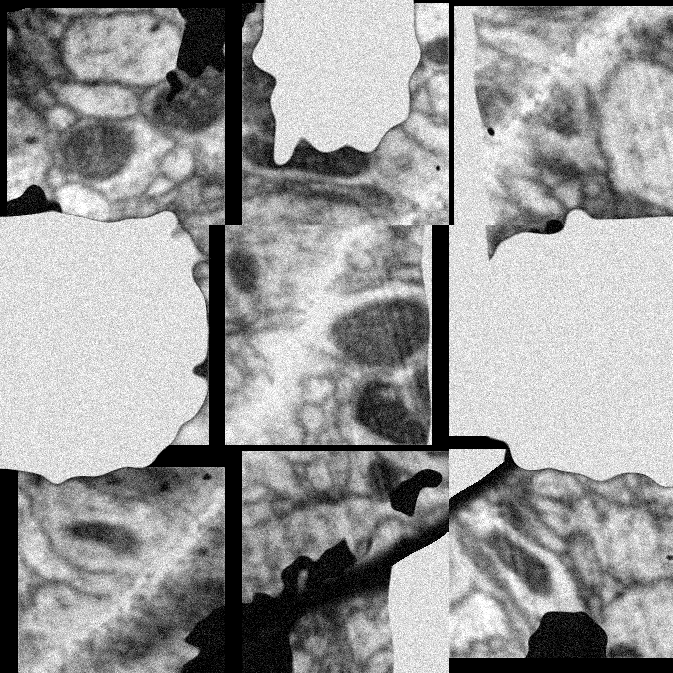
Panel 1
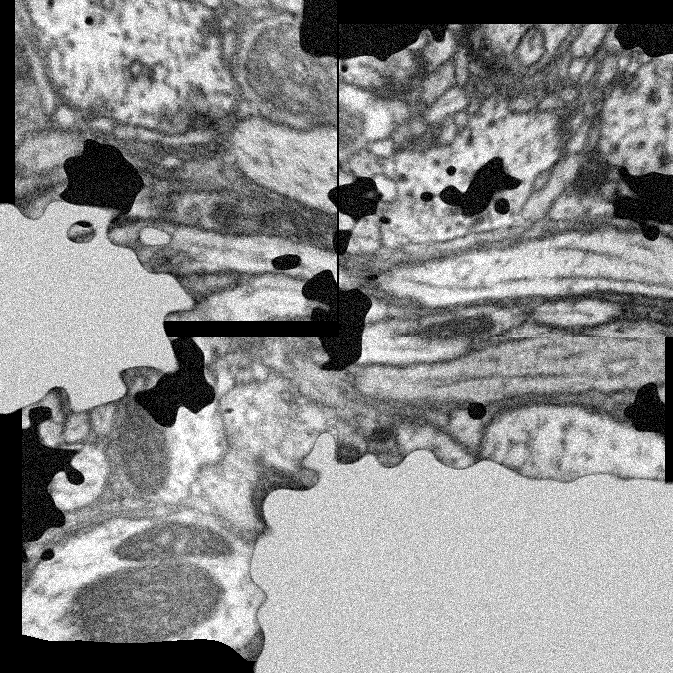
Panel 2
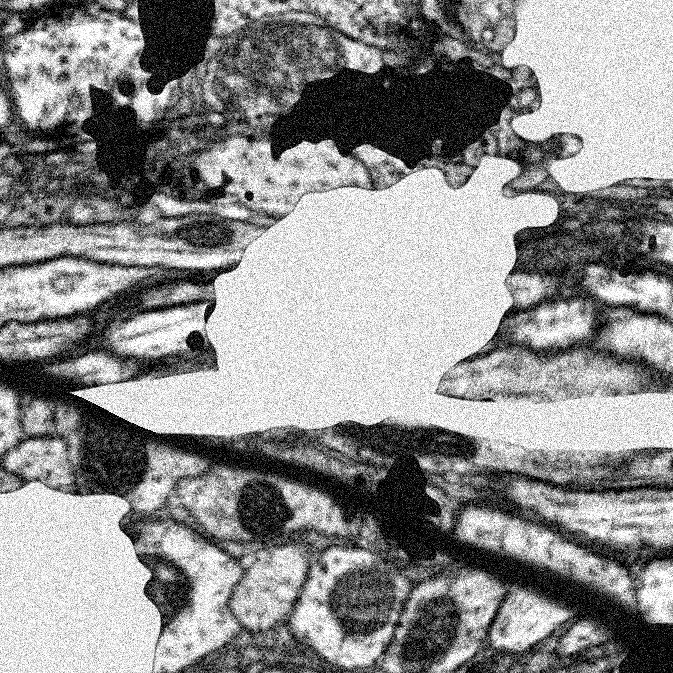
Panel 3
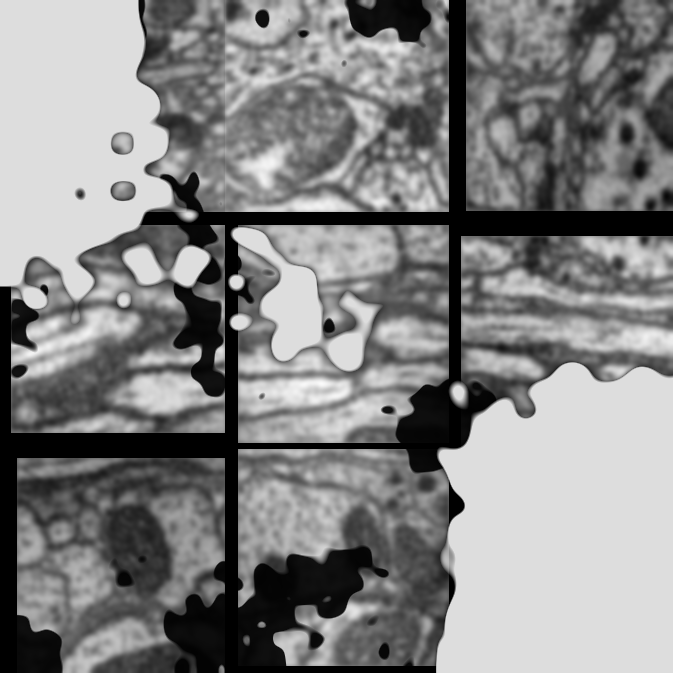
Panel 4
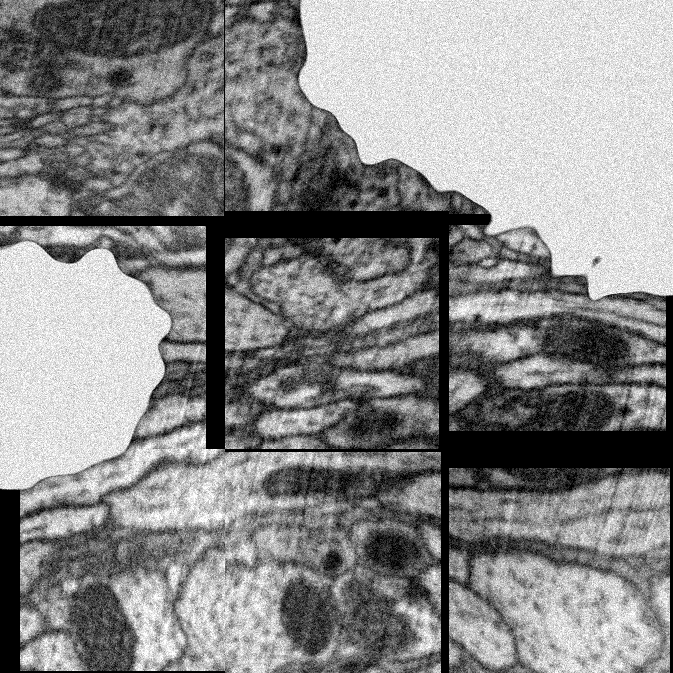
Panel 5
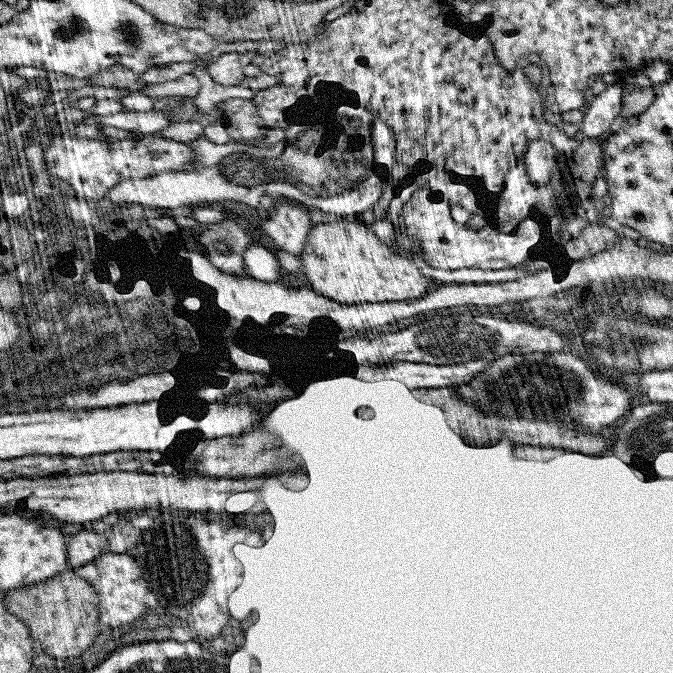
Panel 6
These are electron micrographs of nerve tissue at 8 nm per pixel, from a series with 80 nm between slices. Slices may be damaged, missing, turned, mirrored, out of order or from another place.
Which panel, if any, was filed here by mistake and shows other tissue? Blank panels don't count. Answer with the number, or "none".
1

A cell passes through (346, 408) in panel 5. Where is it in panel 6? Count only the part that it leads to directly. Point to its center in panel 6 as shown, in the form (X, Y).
(406, 376)

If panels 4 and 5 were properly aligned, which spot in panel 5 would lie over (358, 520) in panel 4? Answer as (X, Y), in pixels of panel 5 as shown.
(296, 588)

